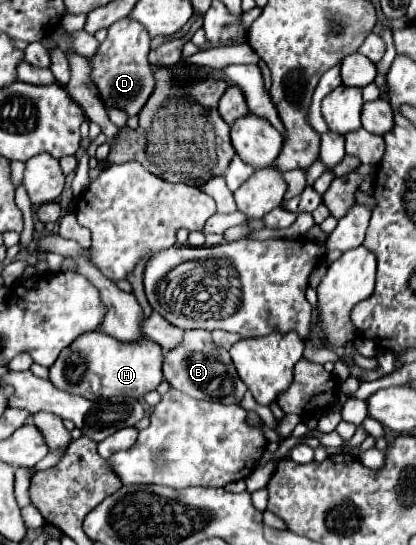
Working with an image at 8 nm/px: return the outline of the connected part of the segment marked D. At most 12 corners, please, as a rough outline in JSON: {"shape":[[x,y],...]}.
{"shape":[[109,28],[91,80],[107,108],[137,116],[155,88],[147,30]]}

